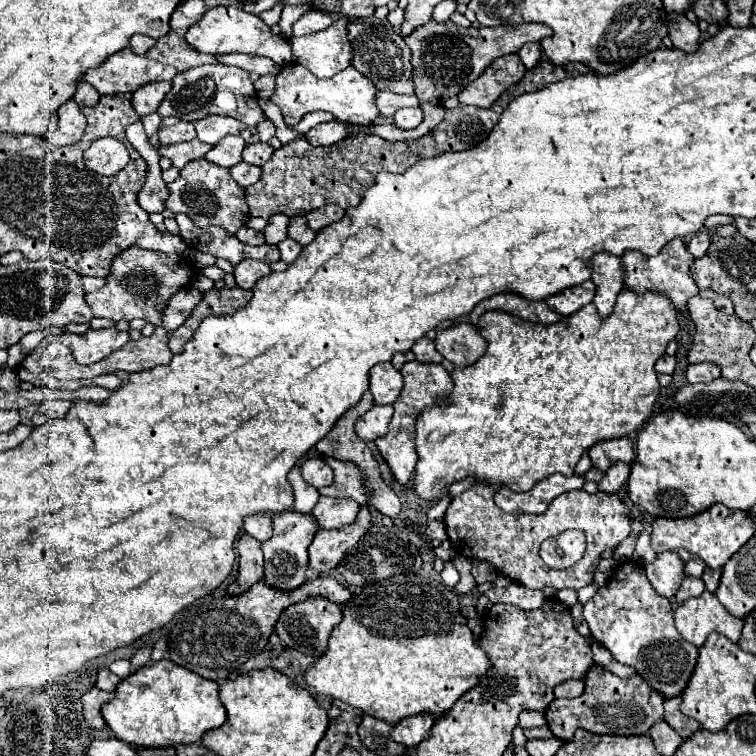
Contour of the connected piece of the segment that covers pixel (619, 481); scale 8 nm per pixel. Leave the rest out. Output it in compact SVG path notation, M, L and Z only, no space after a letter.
M612 464L612 468L598 482L600 492L604 492L604 494L616 494L622 488L622 484L628 480L628 472L630 472L628 464Z

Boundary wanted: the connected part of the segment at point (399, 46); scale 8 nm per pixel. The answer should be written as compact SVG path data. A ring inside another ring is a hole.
M352 20L348 24L348 40L352 44L352 66L360 70L364 76L372 78L378 90L390 90L394 94L412 94L412 64L410 64L410 48L402 40L400 32L392 28L388 22L380 20Z

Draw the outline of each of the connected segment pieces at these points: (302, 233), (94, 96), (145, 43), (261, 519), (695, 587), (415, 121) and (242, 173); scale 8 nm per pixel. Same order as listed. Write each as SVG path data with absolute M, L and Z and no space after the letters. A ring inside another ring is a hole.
M294 216L290 218L290 226L288 226L288 238L300 242L302 246L310 244L314 238L316 238L316 232L312 232L308 228L308 222L304 216Z
M80 82L78 90L74 94L74 100L78 106L96 106L100 100L100 94L96 92L96 88L92 88L88 82Z
M132 36L132 40L130 40L130 48L134 54L144 54L152 44L154 44L154 40L148 36Z
M248 516L244 520L244 530L258 542L266 542L272 536L272 516Z
M686 576L682 580L682 586L680 586L678 594L676 594L676 600L678 600L678 604L682 604L684 600L688 600L692 596L700 596L702 592L704 592L704 580L694 578L694 576Z
M404 108L394 114L394 124L402 130L412 130L422 122L422 108Z
M240 162L240 164L236 164L236 166L230 168L232 178L234 178L238 184L242 184L244 188L256 184L256 182L260 180L260 172L262 172L262 170L260 170L258 166L252 166L252 164L246 164L246 162Z

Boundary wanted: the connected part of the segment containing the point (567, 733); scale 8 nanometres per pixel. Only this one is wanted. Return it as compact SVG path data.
M594 664L584 678L586 690L582 696L572 700L554 700L546 710L546 720L552 734L564 742L572 740L576 728L584 728L594 734L620 734L620 736L640 736L662 720L664 696L656 692L638 674L632 678L618 678L600 664Z

